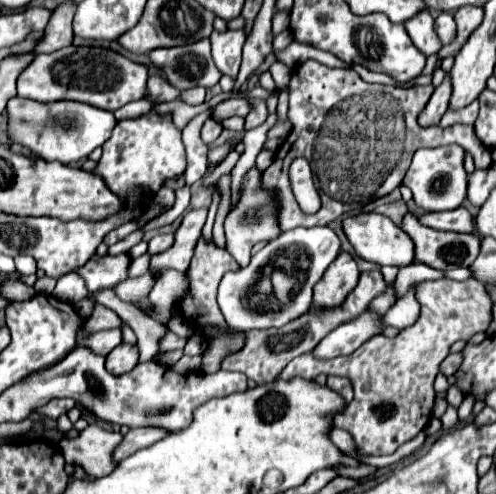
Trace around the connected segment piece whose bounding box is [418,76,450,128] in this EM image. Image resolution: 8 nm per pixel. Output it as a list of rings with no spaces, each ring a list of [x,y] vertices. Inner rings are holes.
[[[448,76],[444,78],[444,82],[434,90],[432,98],[428,100],[426,108],[420,112],[418,116],[418,124],[428,128],[428,126],[436,126],[442,118],[442,114],[446,112],[446,102],[450,100],[450,80]]]

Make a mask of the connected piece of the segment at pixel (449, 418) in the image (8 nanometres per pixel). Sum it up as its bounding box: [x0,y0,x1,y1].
[440,406,459,430]

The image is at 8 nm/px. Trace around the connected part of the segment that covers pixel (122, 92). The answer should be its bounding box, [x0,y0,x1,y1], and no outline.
[18,46,148,112]

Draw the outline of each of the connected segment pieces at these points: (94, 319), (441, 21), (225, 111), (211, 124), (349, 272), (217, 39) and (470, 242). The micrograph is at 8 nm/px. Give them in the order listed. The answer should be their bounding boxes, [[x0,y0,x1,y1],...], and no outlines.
[[84,304,122,334],[434,12,454,44],[212,96,252,120],[202,118,222,144],[312,252,360,310],[210,30,246,78],[400,212,480,270]]

